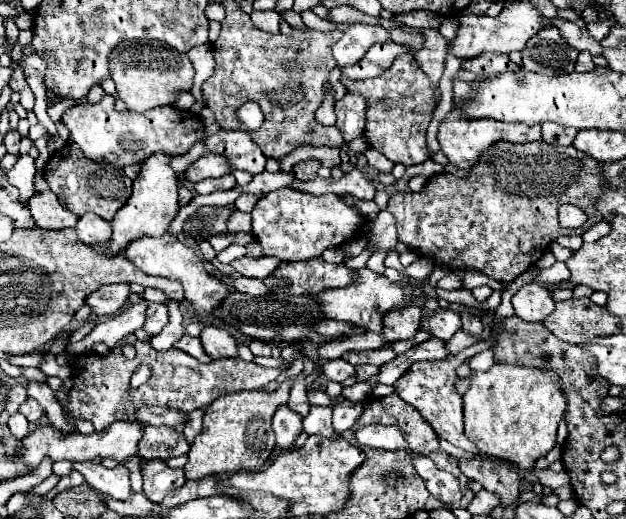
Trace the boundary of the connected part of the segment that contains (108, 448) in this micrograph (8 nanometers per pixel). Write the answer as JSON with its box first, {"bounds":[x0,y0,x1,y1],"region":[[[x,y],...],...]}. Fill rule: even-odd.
{"bounds":[17,422,143,470],"region":[[[113,422],[107,430],[103,432],[93,432],[93,434],[61,434],[59,430],[53,430],[53,426],[37,426],[29,436],[21,440],[21,446],[17,450],[17,456],[23,460],[23,464],[29,470],[35,470],[43,458],[51,458],[53,462],[59,460],[71,460],[71,462],[87,462],[95,458],[117,458],[119,462],[125,462],[127,458],[139,456],[137,442],[143,434],[143,426],[139,422]]]}

